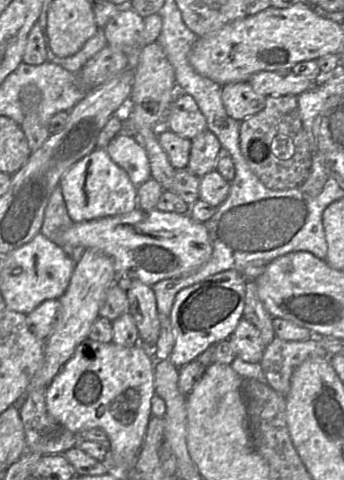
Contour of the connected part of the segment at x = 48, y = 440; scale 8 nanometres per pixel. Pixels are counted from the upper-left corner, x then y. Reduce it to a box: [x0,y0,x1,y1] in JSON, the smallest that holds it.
[20,389,80,455]

